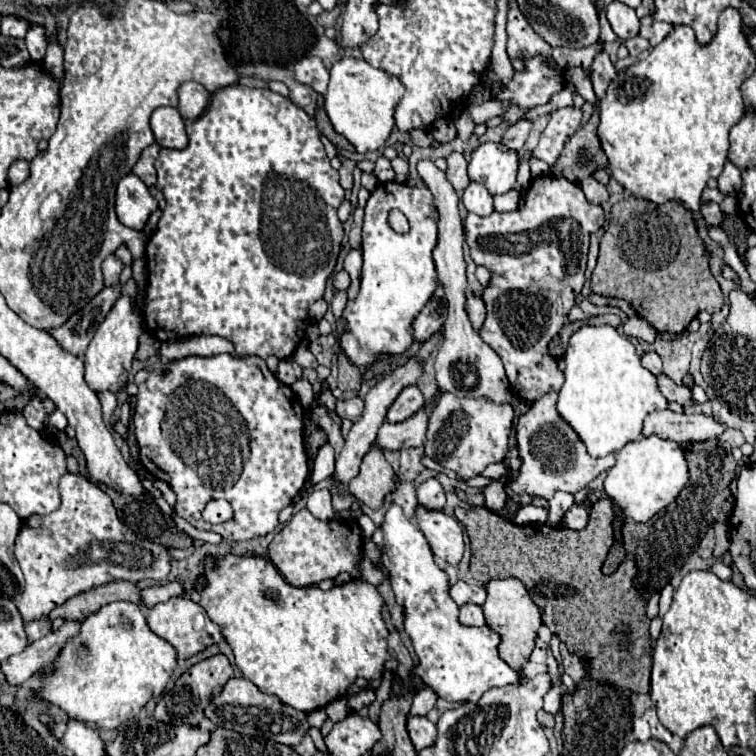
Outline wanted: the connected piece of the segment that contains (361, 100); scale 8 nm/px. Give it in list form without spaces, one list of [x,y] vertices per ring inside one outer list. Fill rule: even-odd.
[[[341,58],[331,66],[331,80],[325,94],[325,112],[337,134],[345,136],[357,152],[379,150],[395,128],[395,106],[405,86],[389,72],[369,66],[363,58]]]

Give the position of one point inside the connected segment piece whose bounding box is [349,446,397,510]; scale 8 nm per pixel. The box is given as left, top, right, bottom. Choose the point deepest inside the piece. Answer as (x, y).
(376, 478)

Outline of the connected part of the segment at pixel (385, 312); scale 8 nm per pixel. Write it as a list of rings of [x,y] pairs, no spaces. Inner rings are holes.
[[[399,182],[377,184],[367,200],[363,218],[361,290],[343,310],[349,336],[359,344],[341,344],[349,360],[359,366],[373,364],[381,354],[403,354],[413,344],[413,340],[409,340],[409,326],[437,288],[437,272],[431,258],[437,244],[437,212],[431,200],[433,196],[427,186]],[[391,210],[401,210],[405,214],[411,226],[407,234],[399,234],[389,226],[387,218]]]

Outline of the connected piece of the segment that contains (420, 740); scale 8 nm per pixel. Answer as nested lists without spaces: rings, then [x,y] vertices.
[[[409,716],[407,718],[407,732],[411,736],[415,750],[423,750],[423,748],[431,746],[437,738],[435,724],[431,724],[425,716]]]

